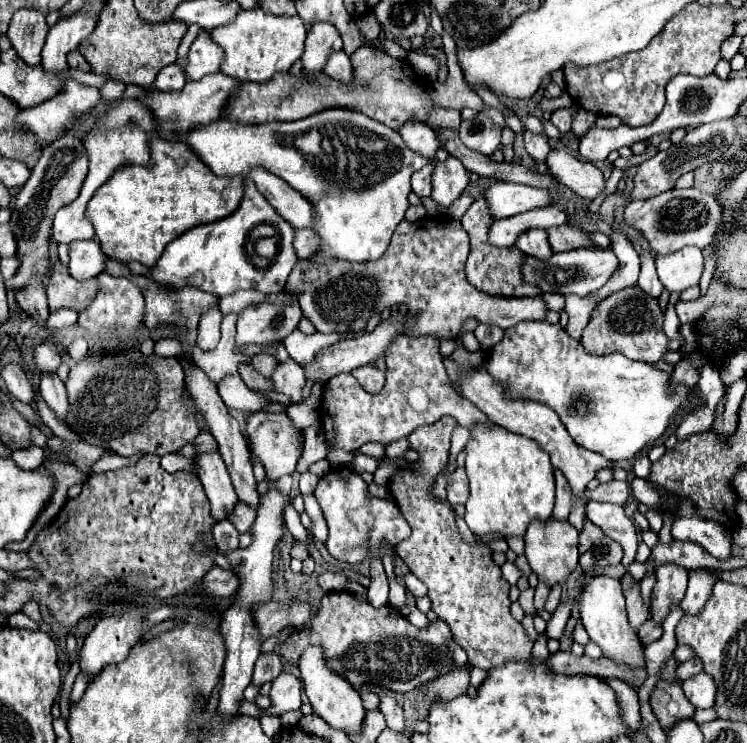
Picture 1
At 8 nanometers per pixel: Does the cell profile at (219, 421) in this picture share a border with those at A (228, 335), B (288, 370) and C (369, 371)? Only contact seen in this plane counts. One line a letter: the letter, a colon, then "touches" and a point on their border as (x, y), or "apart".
A: touches (204, 372)
B: apart
C: apart

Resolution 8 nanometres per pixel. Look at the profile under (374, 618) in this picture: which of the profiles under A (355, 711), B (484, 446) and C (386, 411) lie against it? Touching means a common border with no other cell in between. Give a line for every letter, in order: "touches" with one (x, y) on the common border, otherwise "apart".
A: touches (327, 664)
B: apart
C: apart

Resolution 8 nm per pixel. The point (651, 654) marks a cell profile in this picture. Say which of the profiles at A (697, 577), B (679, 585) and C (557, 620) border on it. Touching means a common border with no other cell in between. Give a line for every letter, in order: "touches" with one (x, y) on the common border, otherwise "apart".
A: touches (681, 608)
B: touches (669, 611)
C: apart

